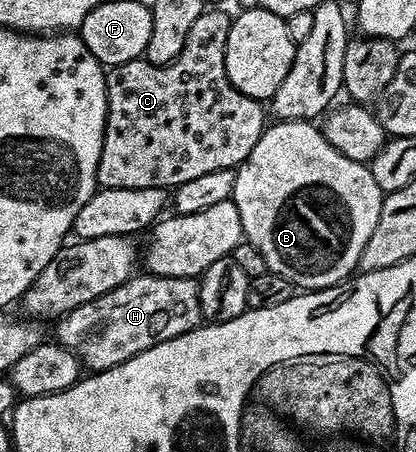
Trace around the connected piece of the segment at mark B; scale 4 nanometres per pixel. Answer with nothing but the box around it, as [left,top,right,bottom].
[232,121,383,290]

